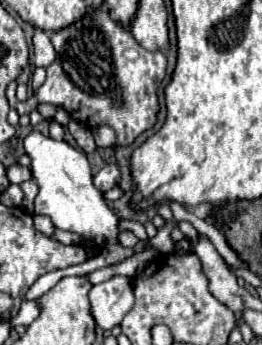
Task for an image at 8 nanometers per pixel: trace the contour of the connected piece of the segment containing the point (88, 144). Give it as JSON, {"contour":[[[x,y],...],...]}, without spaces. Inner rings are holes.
{"contour":[[[70,119],[70,123],[68,123],[68,131],[70,131],[70,135],[76,139],[78,147],[82,147],[86,153],[92,153],[92,151],[96,151],[94,137],[92,137],[92,133],[90,133],[90,129],[88,129],[86,125],[78,123],[76,119]]]}

